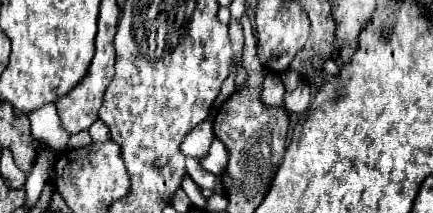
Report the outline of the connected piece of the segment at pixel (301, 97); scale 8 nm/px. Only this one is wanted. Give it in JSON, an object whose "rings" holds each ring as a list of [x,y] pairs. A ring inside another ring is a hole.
{"rings":[[[300,82],[300,86],[292,92],[292,94],[286,94],[284,96],[284,102],[286,102],[286,110],[288,112],[304,112],[310,104],[310,86],[306,82]]]}

